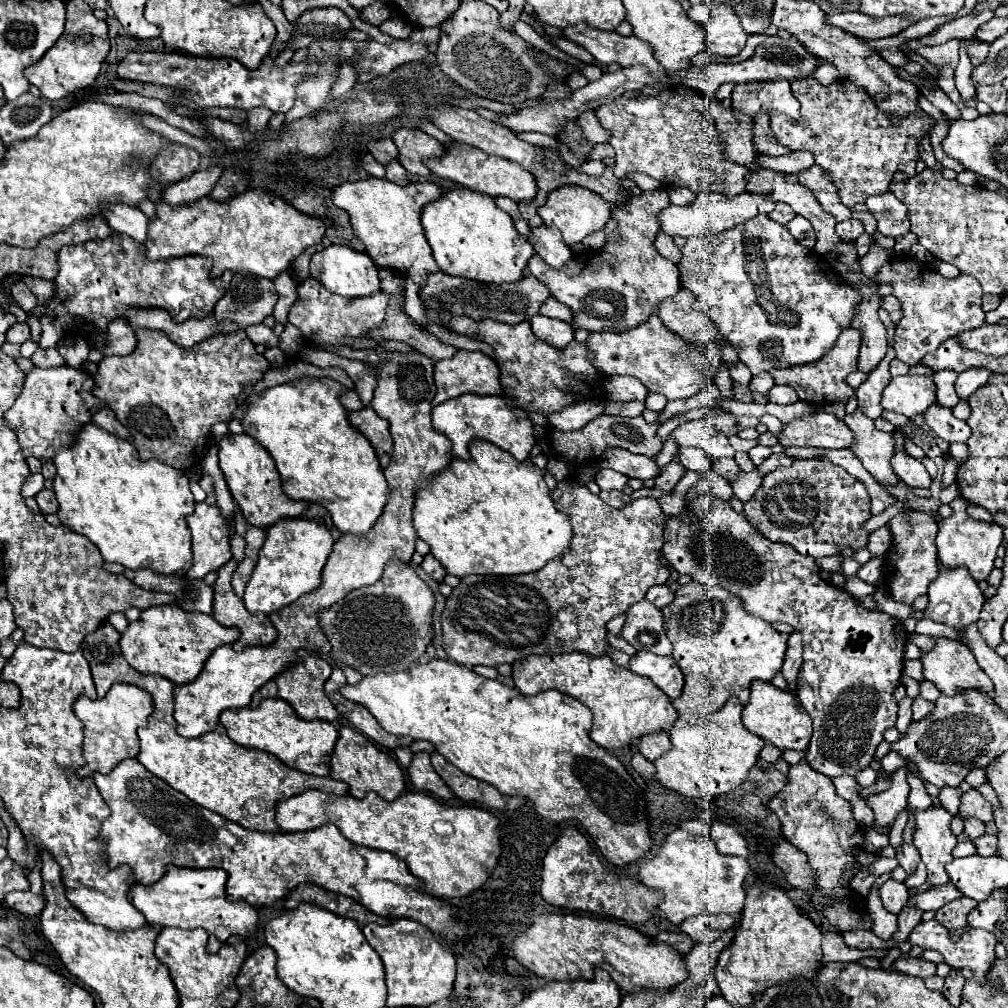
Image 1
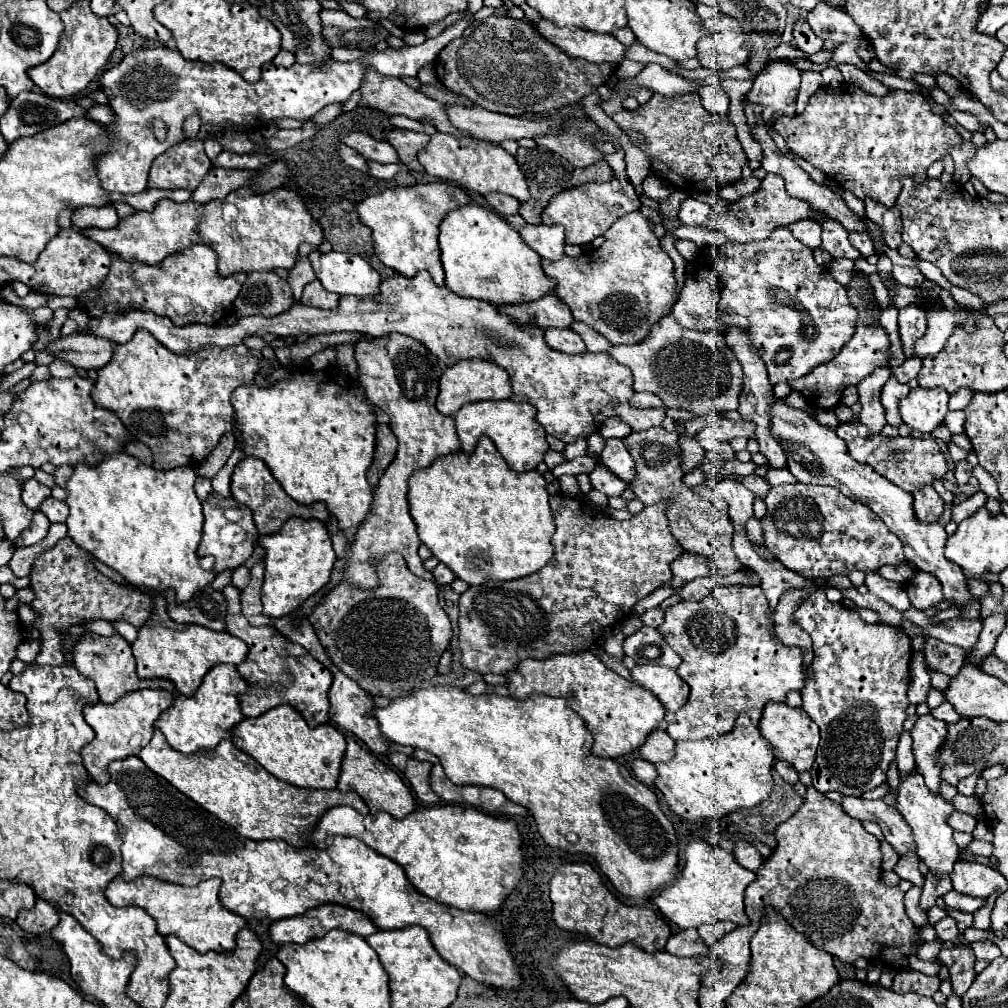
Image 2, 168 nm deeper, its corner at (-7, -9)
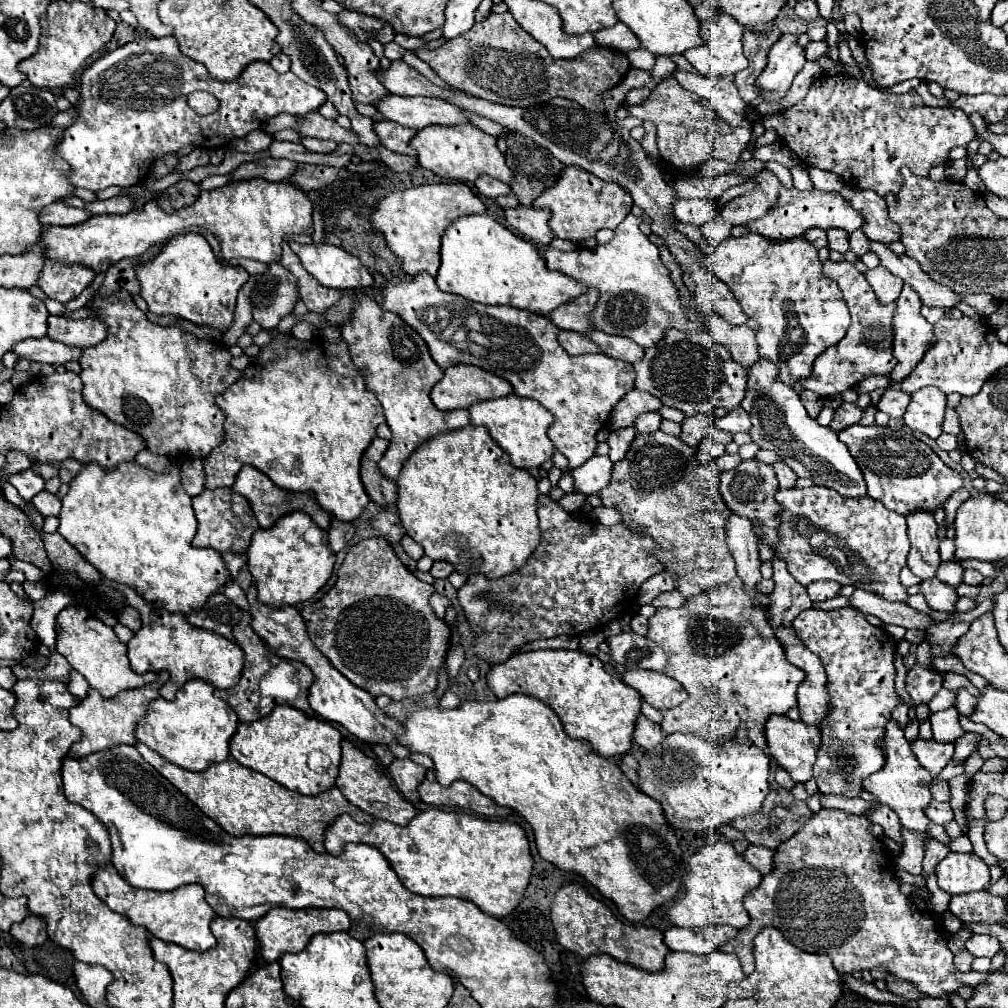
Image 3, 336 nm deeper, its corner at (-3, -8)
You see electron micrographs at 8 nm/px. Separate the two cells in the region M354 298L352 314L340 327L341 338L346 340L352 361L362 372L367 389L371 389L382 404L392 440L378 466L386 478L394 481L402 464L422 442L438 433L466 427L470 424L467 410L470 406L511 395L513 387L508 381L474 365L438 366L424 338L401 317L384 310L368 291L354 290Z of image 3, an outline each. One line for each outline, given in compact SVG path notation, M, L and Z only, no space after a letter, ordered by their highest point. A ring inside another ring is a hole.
M354 290L354 298L352 314L340 327L341 338L346 340L352 361L362 372L367 389L371 389L382 404L392 440L378 466L386 478L394 481L398 478L402 464L422 442L438 433L466 427L470 424L470 412L467 409L437 409L430 392L441 381L444 367L434 362L424 338L396 313L384 310L368 291Z
M457 364L444 367L443 377L432 387L430 397L437 409L451 411L469 409L481 401L512 393L513 387L508 381L480 367Z

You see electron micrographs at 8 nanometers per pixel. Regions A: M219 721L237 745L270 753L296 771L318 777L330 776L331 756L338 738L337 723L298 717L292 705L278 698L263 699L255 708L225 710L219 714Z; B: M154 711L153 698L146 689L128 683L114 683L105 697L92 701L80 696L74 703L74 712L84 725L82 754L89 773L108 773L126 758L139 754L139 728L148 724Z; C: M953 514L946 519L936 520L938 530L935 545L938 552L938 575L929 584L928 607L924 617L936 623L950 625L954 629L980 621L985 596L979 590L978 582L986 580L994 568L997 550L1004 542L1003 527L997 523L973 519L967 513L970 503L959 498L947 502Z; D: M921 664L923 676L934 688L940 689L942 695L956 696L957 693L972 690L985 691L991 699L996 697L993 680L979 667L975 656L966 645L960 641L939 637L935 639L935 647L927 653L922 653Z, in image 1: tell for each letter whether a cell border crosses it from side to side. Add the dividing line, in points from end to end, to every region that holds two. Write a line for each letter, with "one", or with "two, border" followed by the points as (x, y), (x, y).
A: one
B: one
C: two, border (938, 562), (950, 567), (964, 566), (977, 582)
D: one

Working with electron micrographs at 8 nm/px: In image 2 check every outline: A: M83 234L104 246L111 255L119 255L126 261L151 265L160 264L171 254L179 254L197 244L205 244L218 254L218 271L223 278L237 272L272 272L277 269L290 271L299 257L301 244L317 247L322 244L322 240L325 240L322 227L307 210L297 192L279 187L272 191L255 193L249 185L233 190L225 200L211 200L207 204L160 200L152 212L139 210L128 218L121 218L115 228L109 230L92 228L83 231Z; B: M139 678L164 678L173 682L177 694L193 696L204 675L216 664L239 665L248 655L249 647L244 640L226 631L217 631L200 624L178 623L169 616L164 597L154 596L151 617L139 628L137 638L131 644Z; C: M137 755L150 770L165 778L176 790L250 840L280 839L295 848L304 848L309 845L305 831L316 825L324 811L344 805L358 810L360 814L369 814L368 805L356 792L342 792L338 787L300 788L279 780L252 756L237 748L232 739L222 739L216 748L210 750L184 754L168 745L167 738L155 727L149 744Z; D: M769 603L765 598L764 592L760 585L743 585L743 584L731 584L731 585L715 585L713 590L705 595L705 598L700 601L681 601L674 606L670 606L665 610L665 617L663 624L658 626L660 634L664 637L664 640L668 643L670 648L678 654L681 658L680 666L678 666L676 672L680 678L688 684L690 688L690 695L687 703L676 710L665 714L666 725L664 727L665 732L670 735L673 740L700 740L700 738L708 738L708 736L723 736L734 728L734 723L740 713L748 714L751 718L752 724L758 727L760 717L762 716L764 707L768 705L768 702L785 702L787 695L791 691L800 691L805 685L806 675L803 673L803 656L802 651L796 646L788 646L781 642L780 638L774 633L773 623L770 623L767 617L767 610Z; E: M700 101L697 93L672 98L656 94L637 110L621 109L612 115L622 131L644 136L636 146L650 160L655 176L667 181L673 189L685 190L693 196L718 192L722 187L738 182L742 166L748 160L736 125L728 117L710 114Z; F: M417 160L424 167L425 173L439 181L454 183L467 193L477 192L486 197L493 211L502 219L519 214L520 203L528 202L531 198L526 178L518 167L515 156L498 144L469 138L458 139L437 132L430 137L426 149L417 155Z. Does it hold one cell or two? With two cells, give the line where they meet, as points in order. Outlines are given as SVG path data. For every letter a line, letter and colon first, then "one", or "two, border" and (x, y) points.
A: one
B: one
C: one
D: one
E: one
F: two, border (484, 196), (495, 191), (515, 197), (520, 202)

